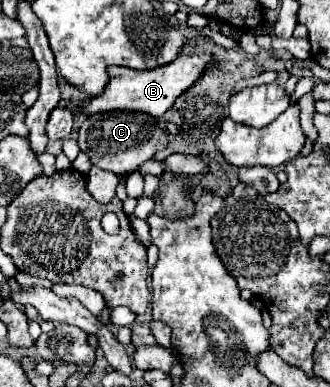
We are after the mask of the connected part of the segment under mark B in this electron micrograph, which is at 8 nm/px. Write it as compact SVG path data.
M177 56L177 62L169 62L169 66L159 66L143 72L121 68L121 66L109 66L109 82L105 90L93 98L85 98L81 102L79 112L83 112L85 116L93 116L109 110L135 110L157 118L165 114L173 106L175 98L201 76L205 64L209 62L211 62L211 56Z

